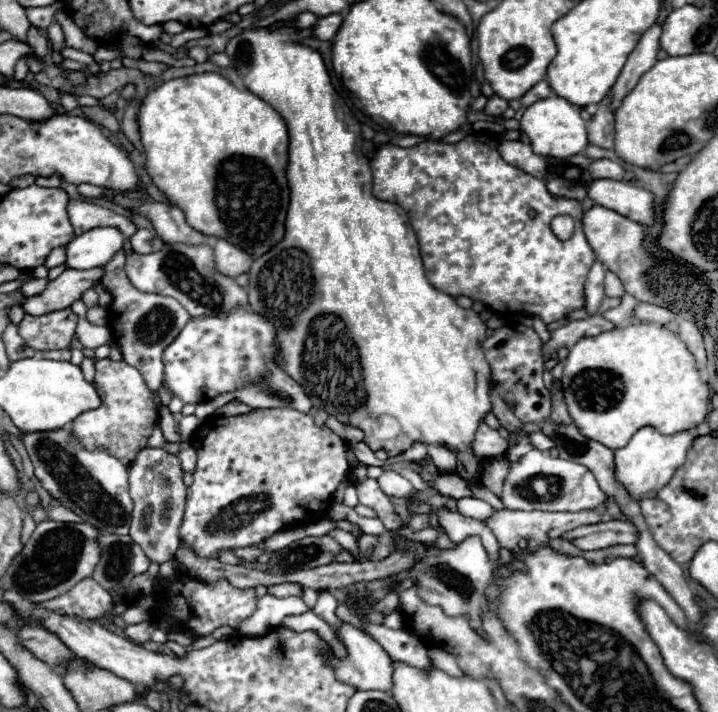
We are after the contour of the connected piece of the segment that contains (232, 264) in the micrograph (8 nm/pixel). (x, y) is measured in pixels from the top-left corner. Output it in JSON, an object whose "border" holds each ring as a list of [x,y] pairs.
{"border":[[[218,240],[214,244],[214,260],[216,260],[218,272],[222,272],[222,276],[230,276],[230,278],[236,278],[236,276],[248,272],[252,266],[250,254],[242,252],[240,248],[232,246],[226,240]]]}

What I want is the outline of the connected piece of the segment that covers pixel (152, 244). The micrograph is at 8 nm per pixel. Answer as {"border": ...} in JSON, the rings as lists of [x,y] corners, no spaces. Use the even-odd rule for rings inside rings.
{"border":[[[138,230],[132,236],[132,250],[140,252],[140,254],[148,254],[148,252],[156,252],[158,248],[162,248],[162,240],[152,232],[152,230]]]}

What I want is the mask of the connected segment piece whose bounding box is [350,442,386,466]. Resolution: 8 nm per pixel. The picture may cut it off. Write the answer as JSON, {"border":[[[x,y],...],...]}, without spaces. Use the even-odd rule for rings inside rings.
{"border":[[[358,442],[358,444],[350,444],[350,448],[352,448],[352,452],[356,454],[356,458],[358,458],[360,462],[364,462],[366,466],[386,466],[384,462],[380,462],[380,460],[376,458],[376,454],[370,450],[368,444]]]}

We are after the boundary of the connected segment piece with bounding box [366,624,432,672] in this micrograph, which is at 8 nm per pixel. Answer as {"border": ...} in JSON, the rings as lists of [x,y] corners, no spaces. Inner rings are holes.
{"border":[[[366,624],[366,632],[388,652],[394,662],[404,662],[412,668],[428,672],[432,668],[432,660],[428,656],[426,644],[410,634],[406,628],[390,630],[386,626]]]}

